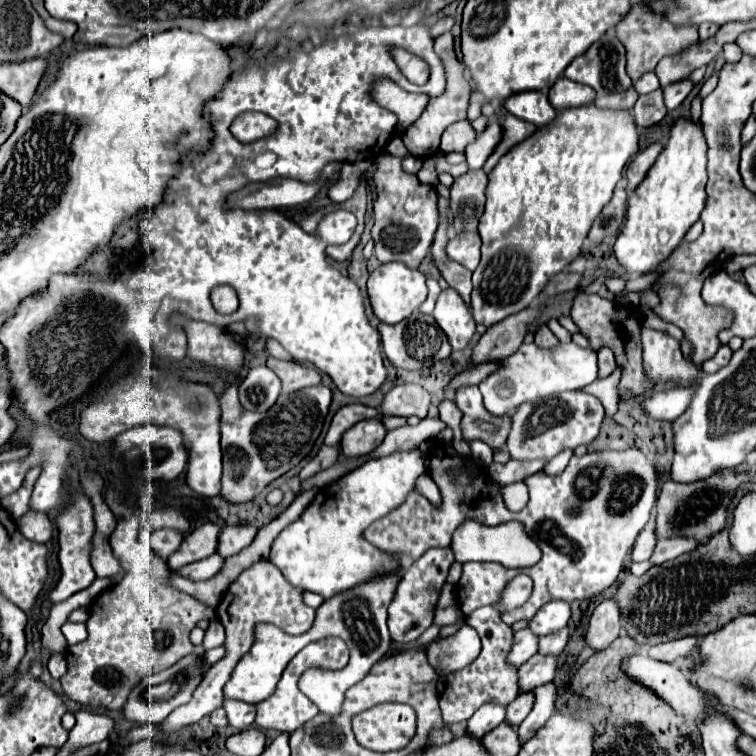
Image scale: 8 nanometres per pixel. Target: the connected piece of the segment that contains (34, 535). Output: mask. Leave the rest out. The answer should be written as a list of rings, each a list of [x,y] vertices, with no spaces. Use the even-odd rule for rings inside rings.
[[[28,512],[16,522],[16,526],[22,532],[22,536],[32,542],[44,544],[52,536],[52,522],[44,512]]]

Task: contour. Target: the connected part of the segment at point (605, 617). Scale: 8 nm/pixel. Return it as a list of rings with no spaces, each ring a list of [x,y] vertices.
[[[604,600],[590,616],[588,632],[584,636],[586,646],[594,652],[606,650],[620,634],[620,612],[614,600]]]

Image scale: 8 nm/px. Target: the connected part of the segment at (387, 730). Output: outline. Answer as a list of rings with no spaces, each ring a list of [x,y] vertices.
[[[386,716],[382,718],[354,718],[354,734],[356,740],[376,752],[388,752],[388,750],[398,750],[404,748],[416,730],[416,718],[408,716],[408,720],[388,720]]]

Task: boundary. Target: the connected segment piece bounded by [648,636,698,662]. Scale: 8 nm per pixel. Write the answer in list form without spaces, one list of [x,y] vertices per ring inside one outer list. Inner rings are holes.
[[[682,638],[682,640],[672,640],[668,644],[660,644],[660,646],[654,646],[648,650],[648,654],[656,660],[662,660],[662,662],[674,662],[676,658],[682,658],[686,656],[686,652],[690,654],[694,648],[696,648],[696,642],[698,638]]]

